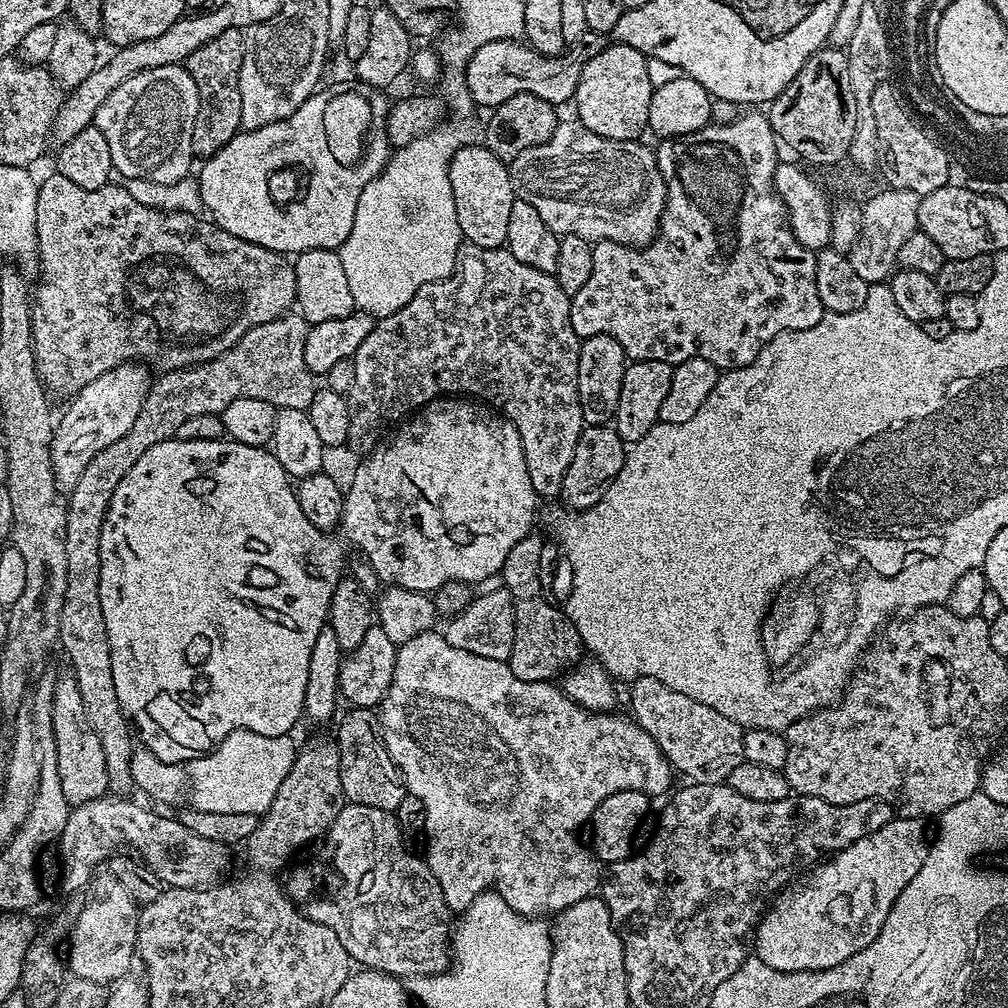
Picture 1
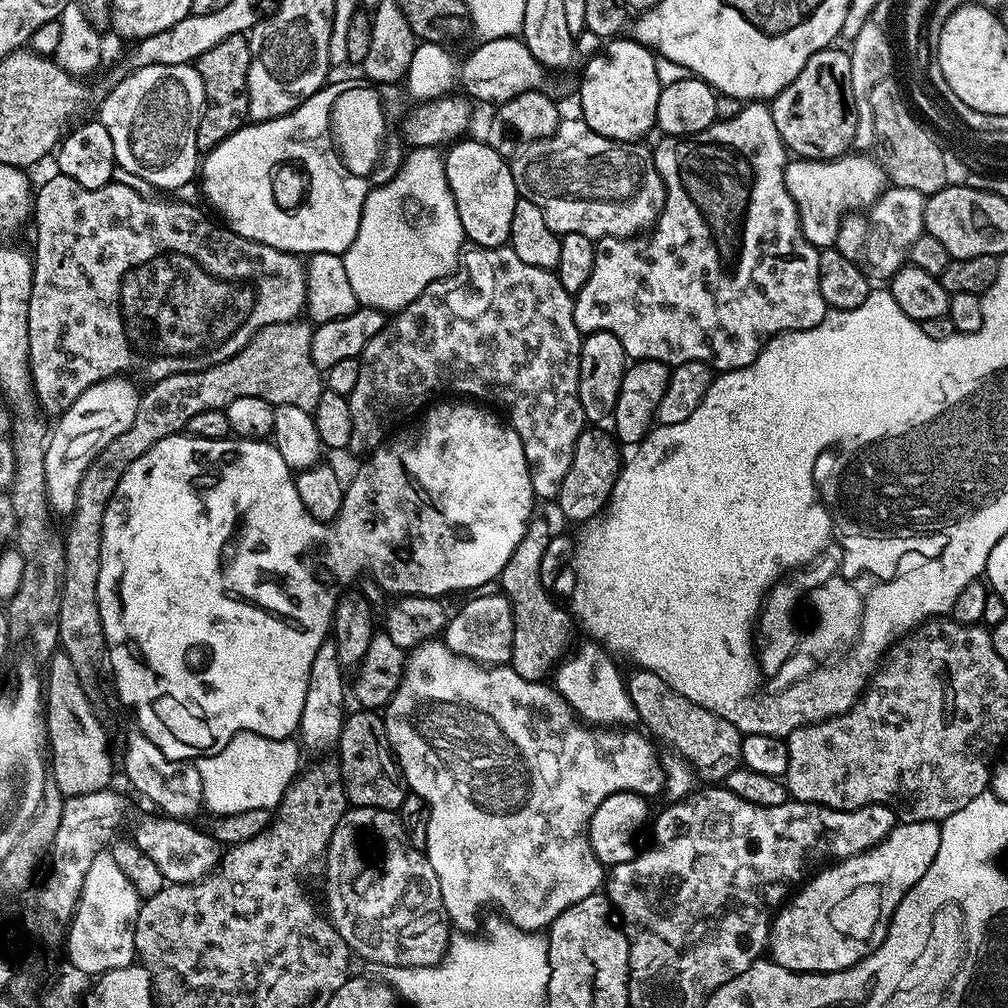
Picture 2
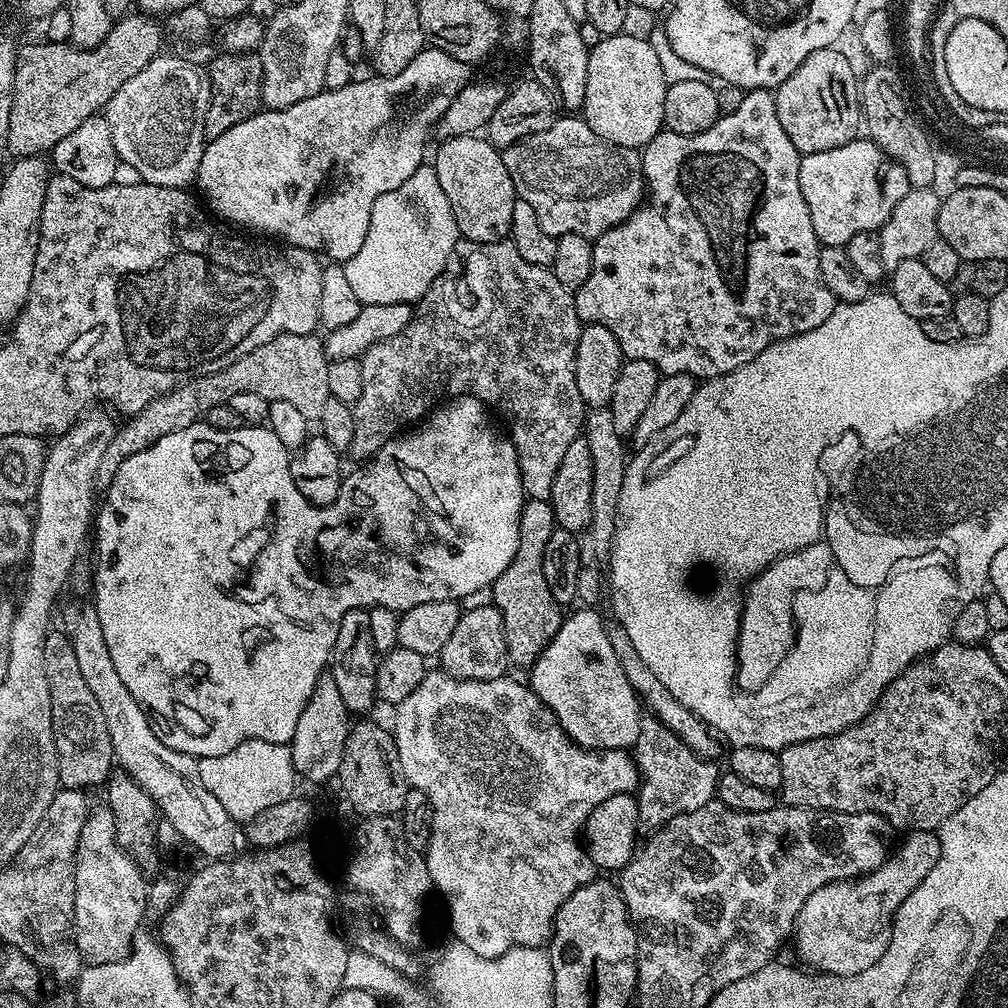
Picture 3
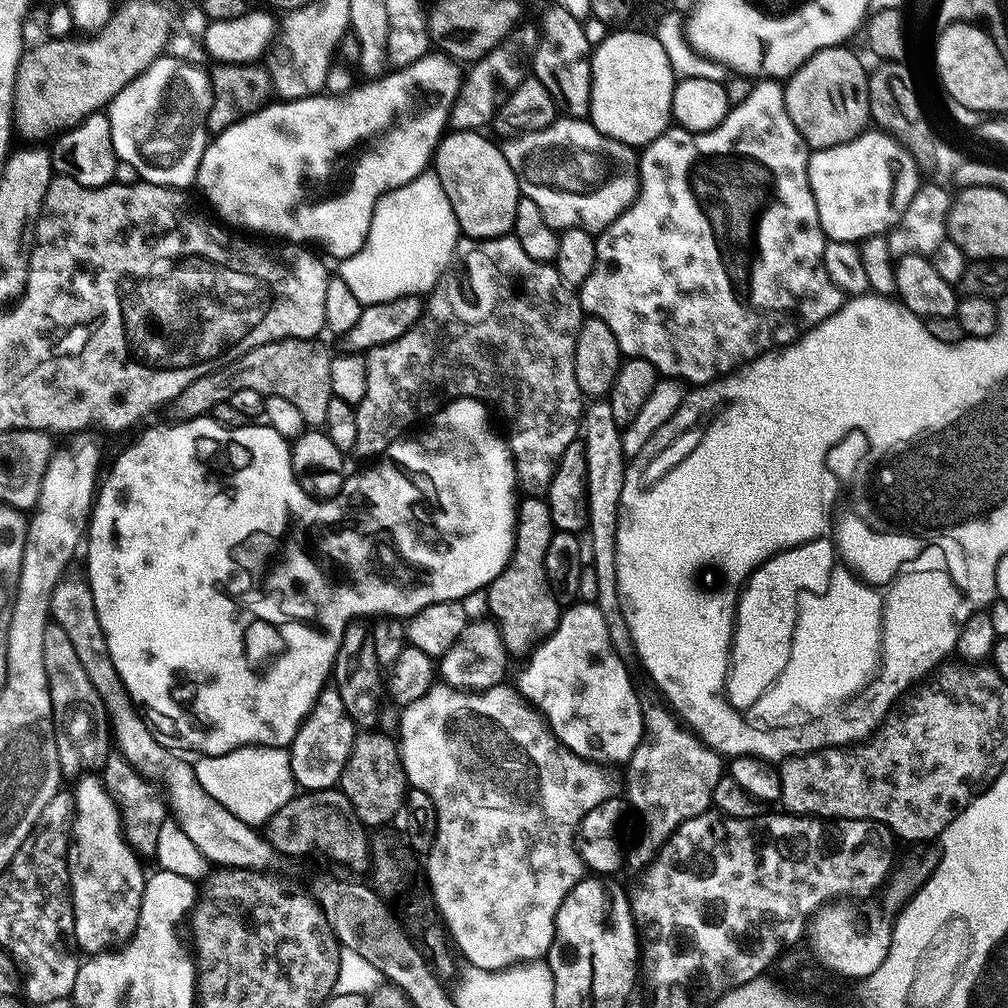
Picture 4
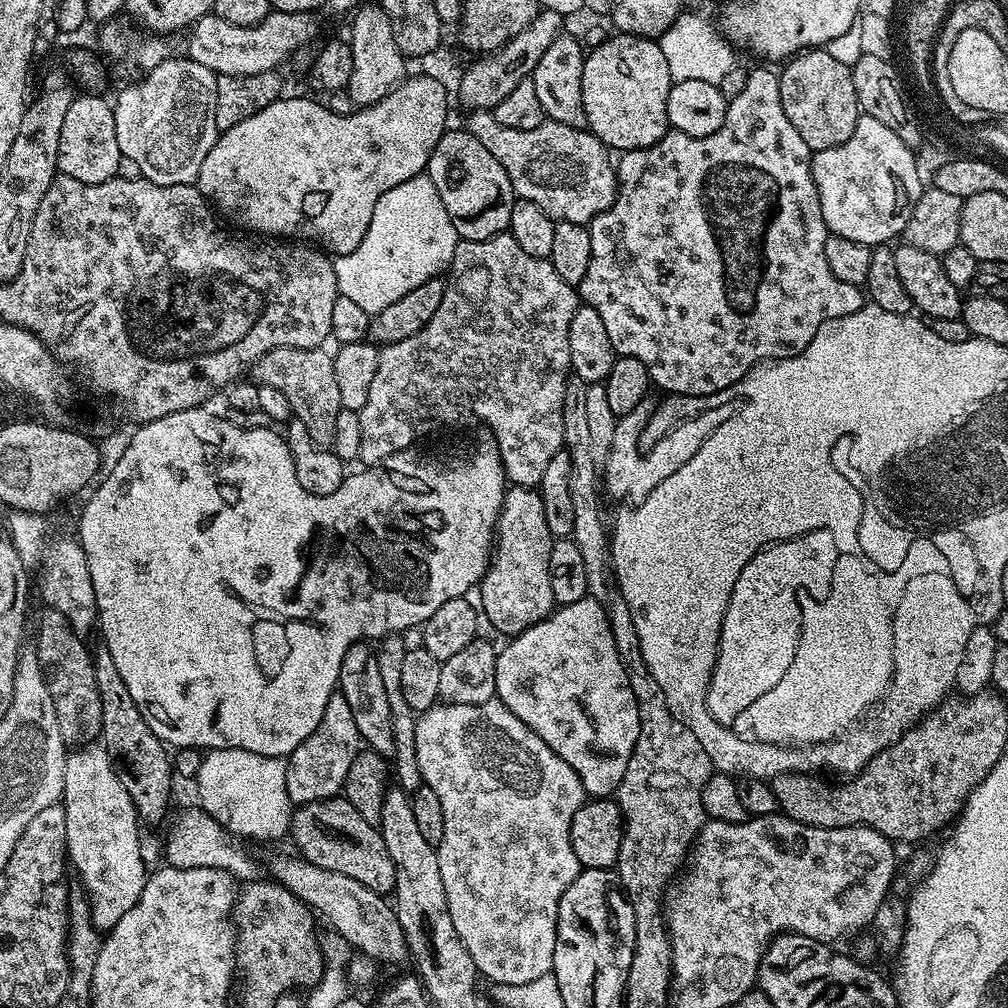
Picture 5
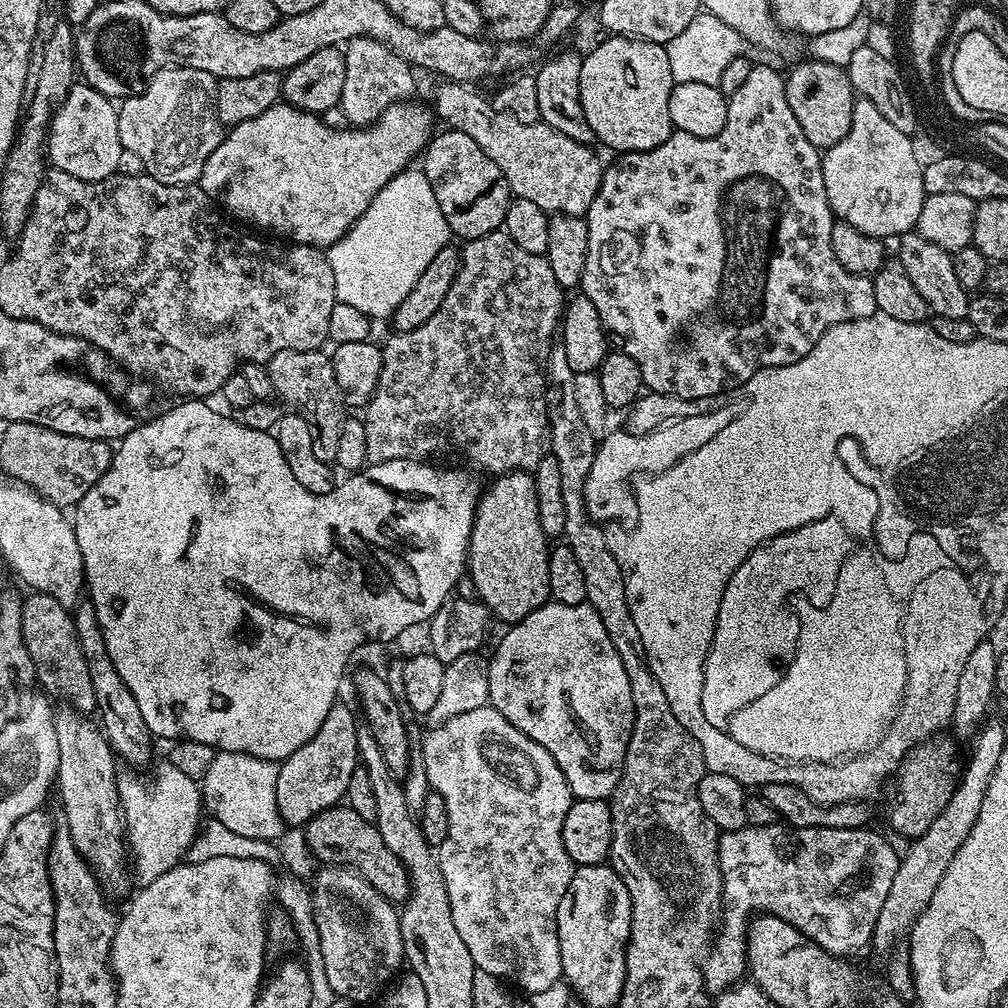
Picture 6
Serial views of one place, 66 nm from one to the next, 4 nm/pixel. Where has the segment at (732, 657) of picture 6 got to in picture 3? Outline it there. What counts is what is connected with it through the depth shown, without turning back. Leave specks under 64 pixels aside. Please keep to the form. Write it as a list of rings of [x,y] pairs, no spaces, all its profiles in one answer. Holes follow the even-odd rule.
[[[772,564],[769,568],[764,568],[755,578],[752,579],[751,584],[748,585],[744,593],[744,606],[740,610],[740,637],[736,639],[736,682],[735,687],[740,688],[744,692],[751,692],[751,694],[756,694],[760,691],[760,687],[763,684],[767,684],[768,680],[774,674],[774,670],[778,670],[778,666],[782,662],[782,658],[786,658],[786,654],[792,649],[792,642],[789,636],[792,636],[792,620],[788,620],[788,604],[792,604],[792,588],[804,588],[798,584],[798,580],[788,572],[792,566],[773,566]]]

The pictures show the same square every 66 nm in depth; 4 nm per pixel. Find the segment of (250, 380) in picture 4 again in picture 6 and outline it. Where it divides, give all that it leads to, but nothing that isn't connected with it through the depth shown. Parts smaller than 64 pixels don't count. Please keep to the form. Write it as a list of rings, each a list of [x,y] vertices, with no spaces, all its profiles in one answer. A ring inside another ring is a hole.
[[[282,350],[266,361],[266,367],[270,382],[274,382],[276,396],[285,405],[288,403],[287,407],[304,418],[312,428],[315,457],[322,463],[335,465],[338,438],[342,434],[342,422],[346,419],[346,405],[334,378],[331,355],[324,350]]]

